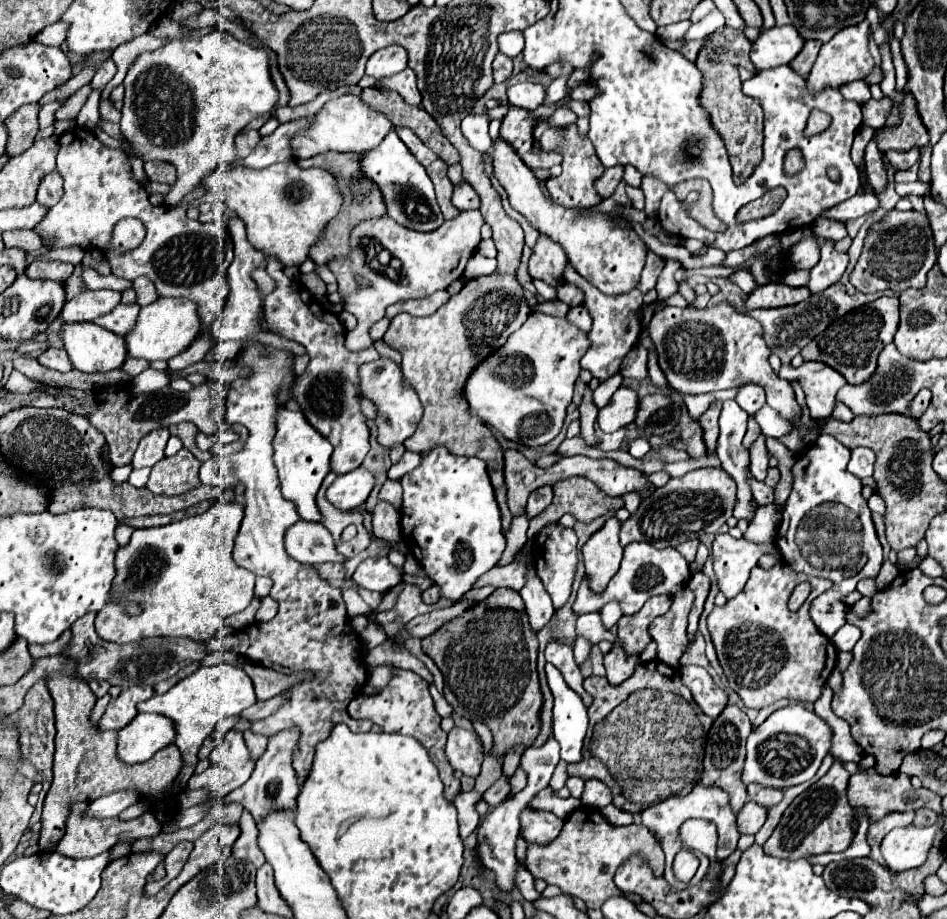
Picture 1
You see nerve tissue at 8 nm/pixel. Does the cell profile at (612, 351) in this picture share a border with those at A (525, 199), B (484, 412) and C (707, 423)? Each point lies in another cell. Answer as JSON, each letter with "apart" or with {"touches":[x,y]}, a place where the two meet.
{"A":{"touches":[602,291]},"B":{"touches":[587,349]},"C":"apart"}

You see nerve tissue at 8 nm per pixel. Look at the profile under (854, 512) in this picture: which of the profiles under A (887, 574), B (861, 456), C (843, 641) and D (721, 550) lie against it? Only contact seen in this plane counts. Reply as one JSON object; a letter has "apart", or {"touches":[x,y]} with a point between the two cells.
{"A":{"touches":[879,569]},"B":{"touches":[848,469]},"C":{"touches":[837,630]},"D":{"touches":[777,549]}}

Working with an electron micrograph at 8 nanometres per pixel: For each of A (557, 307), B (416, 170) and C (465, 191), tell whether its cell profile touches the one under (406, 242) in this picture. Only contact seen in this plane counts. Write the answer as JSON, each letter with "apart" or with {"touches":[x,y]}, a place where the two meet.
{"A":"apart","B":{"touches":[413,229]},"C":{"touches":[468,209]}}

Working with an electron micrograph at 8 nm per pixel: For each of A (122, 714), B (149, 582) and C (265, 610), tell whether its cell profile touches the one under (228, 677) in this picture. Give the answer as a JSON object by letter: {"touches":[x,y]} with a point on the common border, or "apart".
{"A":{"touches":[142,701]},"B":"apart","C":"apart"}

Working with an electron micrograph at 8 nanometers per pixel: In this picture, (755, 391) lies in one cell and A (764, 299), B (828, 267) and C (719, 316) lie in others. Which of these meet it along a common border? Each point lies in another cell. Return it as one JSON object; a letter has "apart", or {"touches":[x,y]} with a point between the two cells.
{"A":"apart","B":"apart","C":{"touches":[757,385]}}

